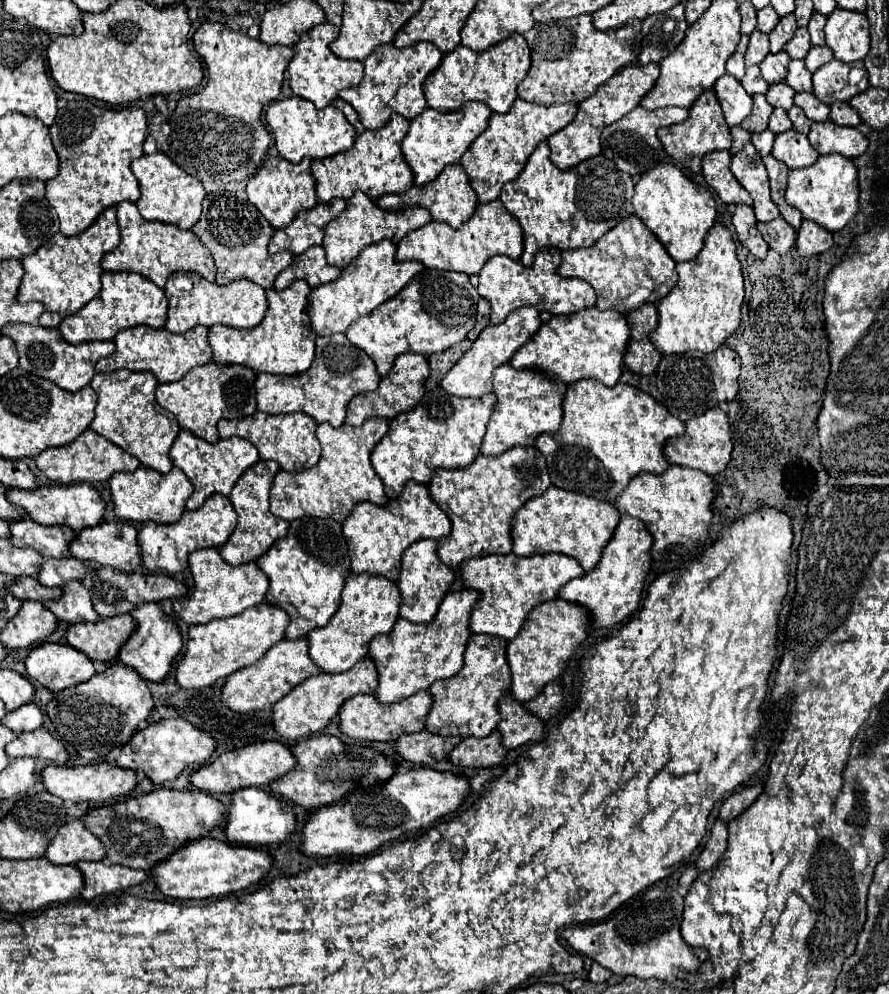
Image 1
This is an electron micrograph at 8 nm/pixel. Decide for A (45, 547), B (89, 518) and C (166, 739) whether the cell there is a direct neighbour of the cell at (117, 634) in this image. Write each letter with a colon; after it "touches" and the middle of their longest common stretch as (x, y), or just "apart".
A: apart
B: apart
C: apart

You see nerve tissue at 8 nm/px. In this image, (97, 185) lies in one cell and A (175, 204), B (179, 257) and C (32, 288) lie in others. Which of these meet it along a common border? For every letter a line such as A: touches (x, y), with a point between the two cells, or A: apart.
A: touches (136, 177)
B: touches (125, 200)
C: touches (88, 226)

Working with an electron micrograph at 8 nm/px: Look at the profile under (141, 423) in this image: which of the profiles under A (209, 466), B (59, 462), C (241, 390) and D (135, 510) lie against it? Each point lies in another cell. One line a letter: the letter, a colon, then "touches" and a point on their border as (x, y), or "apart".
A: touches (170, 448)
B: touches (116, 444)
C: touches (164, 408)
D: touches (156, 470)

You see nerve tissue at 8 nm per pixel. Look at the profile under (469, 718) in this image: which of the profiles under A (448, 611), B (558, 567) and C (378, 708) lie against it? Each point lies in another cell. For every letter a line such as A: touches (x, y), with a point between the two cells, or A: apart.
A: touches (459, 669)
B: touches (490, 636)
C: touches (429, 707)

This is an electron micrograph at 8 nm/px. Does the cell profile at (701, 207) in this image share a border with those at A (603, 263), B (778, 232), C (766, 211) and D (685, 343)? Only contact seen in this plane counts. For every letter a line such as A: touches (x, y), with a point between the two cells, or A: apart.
A: touches (656, 237)
B: apart
C: apart
D: touches (700, 248)

